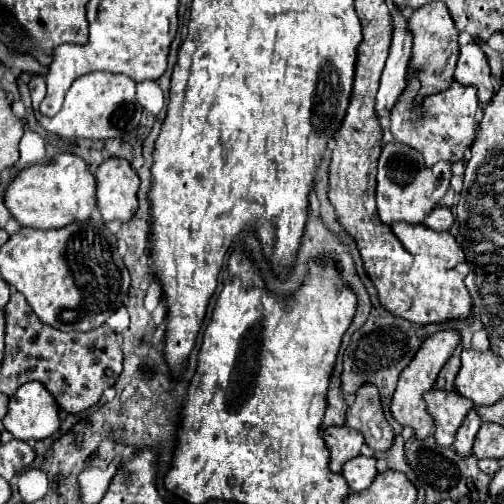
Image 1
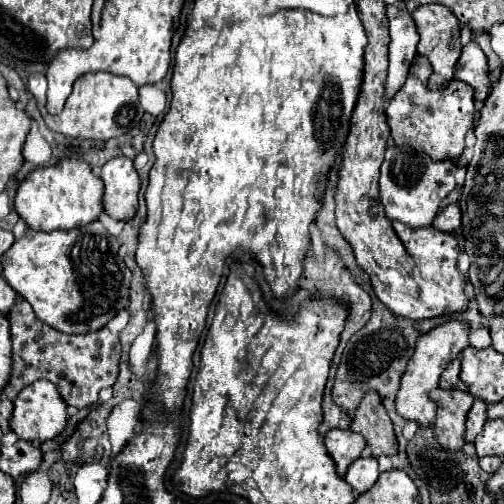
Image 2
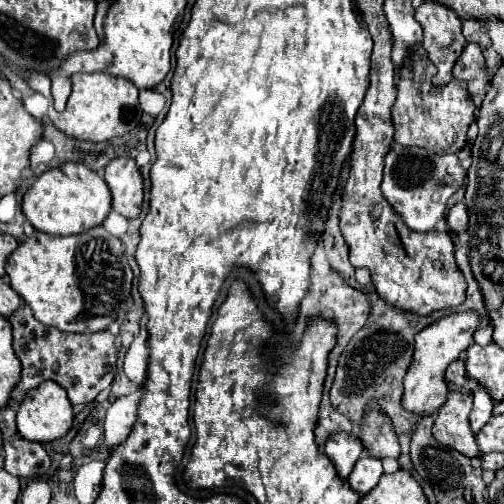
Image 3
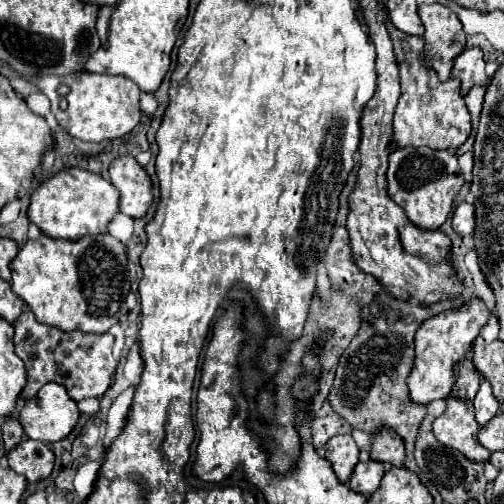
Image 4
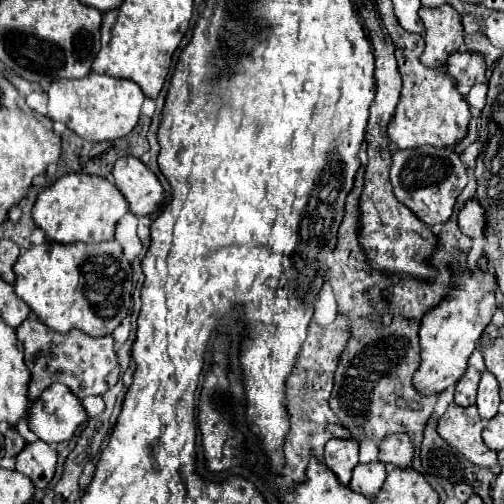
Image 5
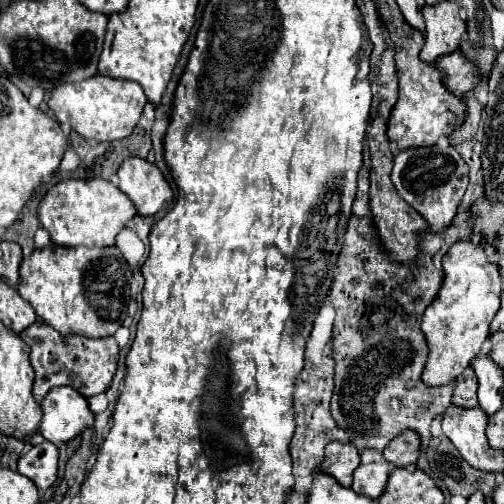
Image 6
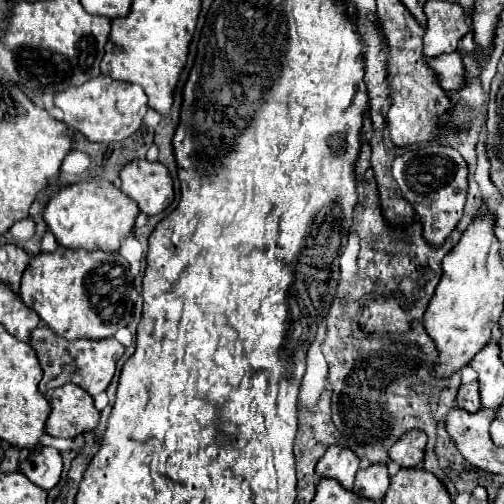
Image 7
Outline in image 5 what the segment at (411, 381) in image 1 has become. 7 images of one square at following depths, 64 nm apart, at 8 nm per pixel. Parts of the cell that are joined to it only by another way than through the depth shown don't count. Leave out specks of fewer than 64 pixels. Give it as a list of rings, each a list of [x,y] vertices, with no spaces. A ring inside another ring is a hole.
[[[480,268],[476,272],[456,270],[456,288],[452,296],[444,300],[440,306],[430,310],[420,324],[420,366],[414,372],[412,384],[420,396],[440,394],[446,388],[454,386],[464,368],[468,366],[468,358],[478,346],[484,328],[490,324],[496,310],[496,278]]]

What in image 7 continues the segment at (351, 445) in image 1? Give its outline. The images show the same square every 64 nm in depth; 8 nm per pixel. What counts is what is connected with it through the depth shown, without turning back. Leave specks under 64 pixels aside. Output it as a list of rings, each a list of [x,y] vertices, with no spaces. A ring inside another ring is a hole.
[[[330,446],[316,466],[318,476],[338,480],[346,490],[352,490],[360,458],[346,446]]]

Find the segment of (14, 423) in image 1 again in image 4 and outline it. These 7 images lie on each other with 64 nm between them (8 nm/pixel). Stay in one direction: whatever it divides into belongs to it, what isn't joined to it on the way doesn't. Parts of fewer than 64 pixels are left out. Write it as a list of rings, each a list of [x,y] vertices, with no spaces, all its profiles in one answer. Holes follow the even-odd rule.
[[[56,382],[44,384],[18,414],[24,434],[44,444],[64,440],[72,432],[78,418],[80,412],[76,402],[68,396],[66,388]]]

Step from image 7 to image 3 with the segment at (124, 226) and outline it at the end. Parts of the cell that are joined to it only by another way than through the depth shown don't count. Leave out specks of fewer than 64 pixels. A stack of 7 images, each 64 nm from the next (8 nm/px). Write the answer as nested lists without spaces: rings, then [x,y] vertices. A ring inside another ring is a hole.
[[[68,162],[42,172],[22,196],[26,220],[40,232],[70,236],[100,224],[110,212],[110,192],[104,180],[80,162]]]

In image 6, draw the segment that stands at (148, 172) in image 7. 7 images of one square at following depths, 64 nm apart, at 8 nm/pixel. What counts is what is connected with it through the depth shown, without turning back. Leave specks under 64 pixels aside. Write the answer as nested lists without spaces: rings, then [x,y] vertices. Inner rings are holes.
[[[136,156],[134,158],[126,158],[120,164],[116,174],[120,178],[118,188],[132,200],[132,204],[134,204],[134,208],[136,208],[136,212],[140,216],[154,216],[154,214],[166,210],[172,204],[172,198],[174,198],[172,196],[172,188],[168,186],[168,182],[164,180],[162,172],[154,164],[142,160],[142,158],[136,158]]]

